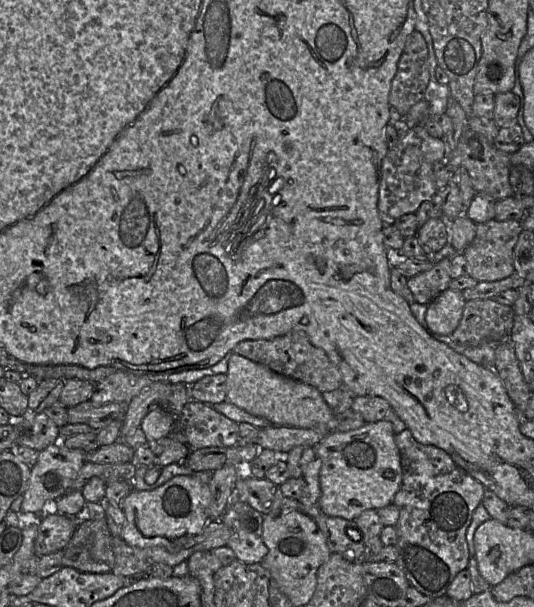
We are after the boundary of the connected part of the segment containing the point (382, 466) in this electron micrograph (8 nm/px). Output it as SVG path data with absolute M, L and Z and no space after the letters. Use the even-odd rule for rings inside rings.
M384 419L347 432L332 431L313 447L322 463L319 506L323 513L353 522L365 510L393 503L403 476L395 436L392 423Z

